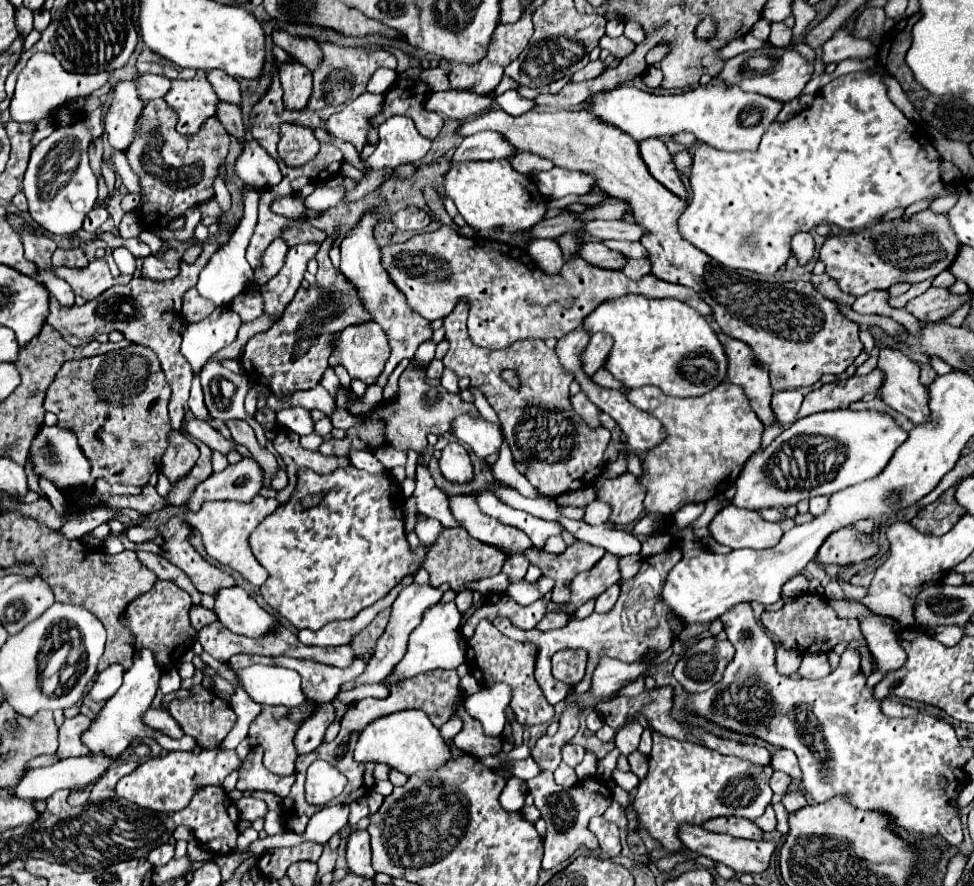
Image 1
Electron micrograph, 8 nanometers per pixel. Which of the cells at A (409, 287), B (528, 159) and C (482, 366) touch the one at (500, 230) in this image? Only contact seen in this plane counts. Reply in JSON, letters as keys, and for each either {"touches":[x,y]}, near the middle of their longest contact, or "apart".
{"A":{"touches":[494,238]},"B":{"touches":[517,170]},"C":"apart"}

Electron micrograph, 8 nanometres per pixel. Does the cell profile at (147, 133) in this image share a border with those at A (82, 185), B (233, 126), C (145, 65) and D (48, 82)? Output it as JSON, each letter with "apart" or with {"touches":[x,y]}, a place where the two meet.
{"A":"apart","B":{"touches":[221,124]},"C":"apart","D":"apart"}

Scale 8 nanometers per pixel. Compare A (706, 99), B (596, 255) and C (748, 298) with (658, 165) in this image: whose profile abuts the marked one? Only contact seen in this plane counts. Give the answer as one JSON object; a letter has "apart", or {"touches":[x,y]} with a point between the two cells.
{"A":{"touches":[649,138]},"B":"apart","C":{"touches":[656,179]}}

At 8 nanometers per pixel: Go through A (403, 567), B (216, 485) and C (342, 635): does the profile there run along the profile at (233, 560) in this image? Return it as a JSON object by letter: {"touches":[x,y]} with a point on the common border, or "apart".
{"A":{"touches":[252,549]},"B":{"touches":[219,499]},"C":"apart"}

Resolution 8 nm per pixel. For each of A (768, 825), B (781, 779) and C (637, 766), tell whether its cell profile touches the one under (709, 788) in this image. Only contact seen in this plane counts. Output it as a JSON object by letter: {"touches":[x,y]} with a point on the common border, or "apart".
{"A":{"touches":[763,812]},"B":{"touches":[769,783]},"C":{"touches":[647,769]}}

